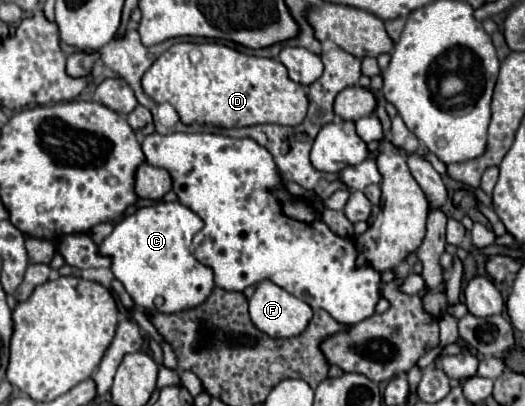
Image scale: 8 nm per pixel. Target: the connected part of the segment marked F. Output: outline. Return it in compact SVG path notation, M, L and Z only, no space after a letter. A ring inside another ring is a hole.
M270 280L256 286L256 292L248 304L254 326L270 338L300 336L312 320L312 308L306 302L278 288Z

